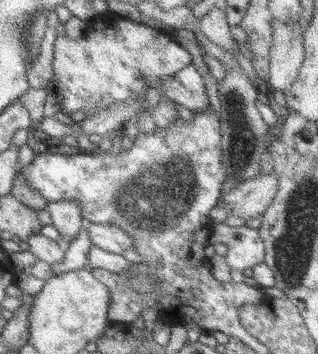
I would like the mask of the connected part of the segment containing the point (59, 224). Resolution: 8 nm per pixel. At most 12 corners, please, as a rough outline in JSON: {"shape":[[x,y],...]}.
{"shape":[[48,202],[52,231],[59,242],[72,240],[82,225],[78,204]]}

